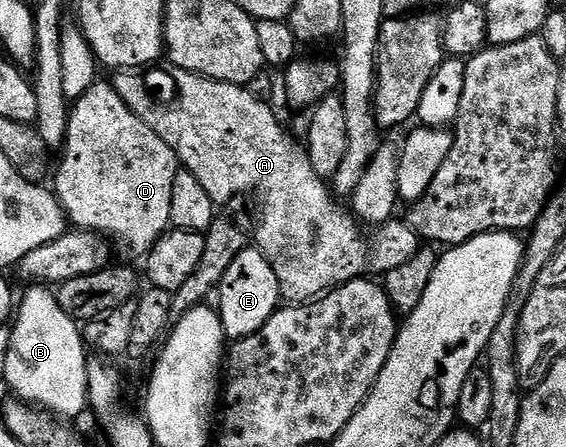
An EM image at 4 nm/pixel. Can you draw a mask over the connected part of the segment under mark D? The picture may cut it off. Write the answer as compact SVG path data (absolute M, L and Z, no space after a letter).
M95 81L80 98L73 100L66 142L60 154L62 164L58 167L52 191L75 228L93 231L111 240L119 239L124 246L139 253L149 251L154 242L166 234L171 226L170 197L176 156L169 145L114 92L109 82Z

